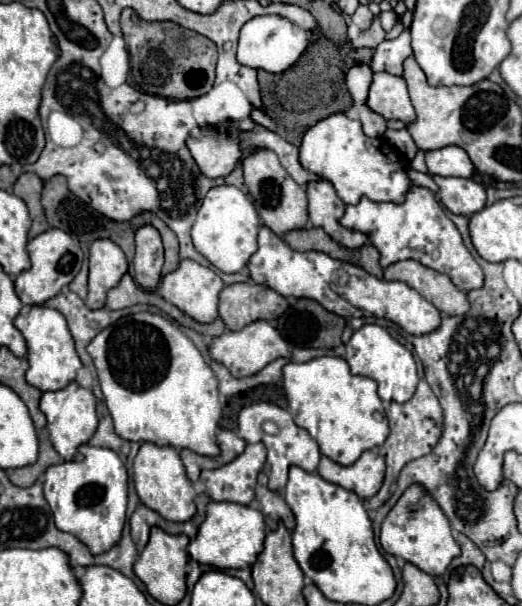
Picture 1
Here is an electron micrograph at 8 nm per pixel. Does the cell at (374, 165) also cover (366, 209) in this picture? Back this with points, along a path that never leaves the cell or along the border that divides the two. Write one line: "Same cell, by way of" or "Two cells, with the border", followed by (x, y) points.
Two cells, with the border (346, 205), (359, 204), (364, 197), (375, 202), (401, 203), (412, 183)

